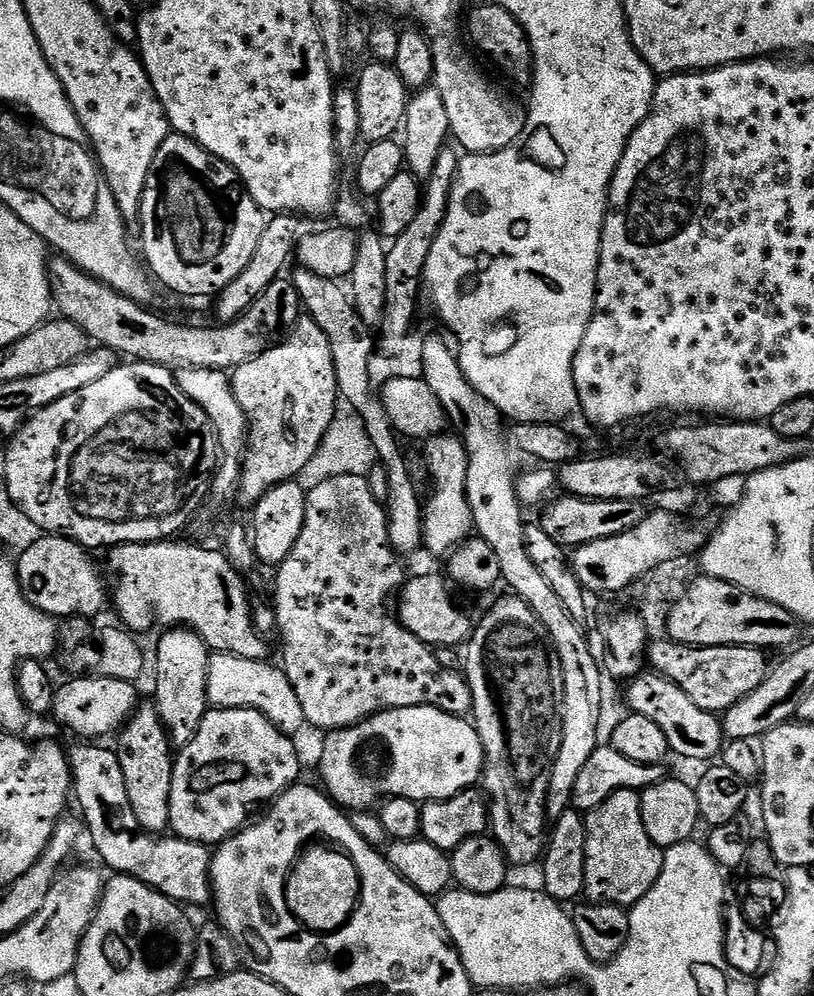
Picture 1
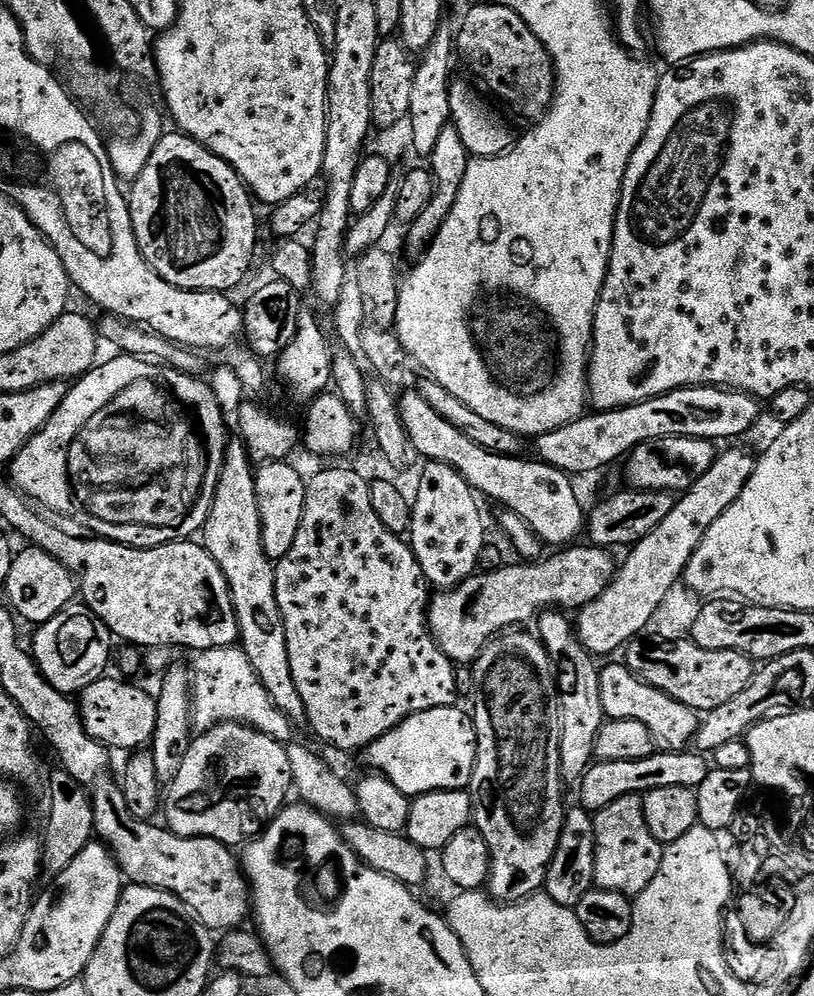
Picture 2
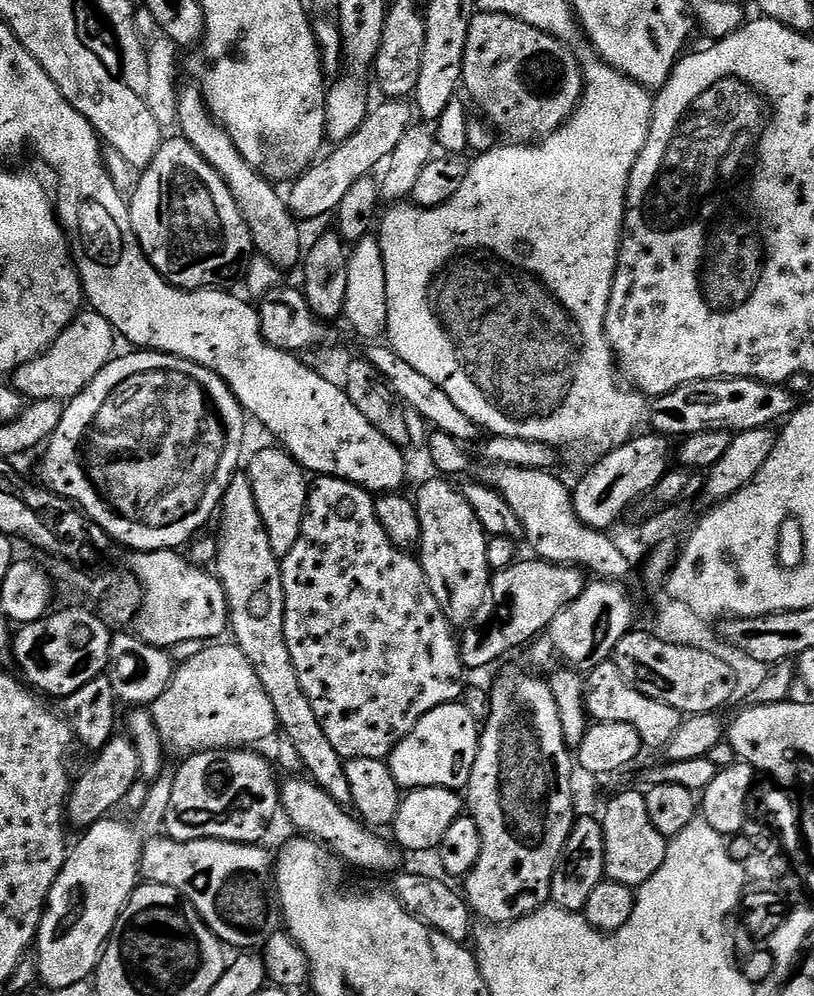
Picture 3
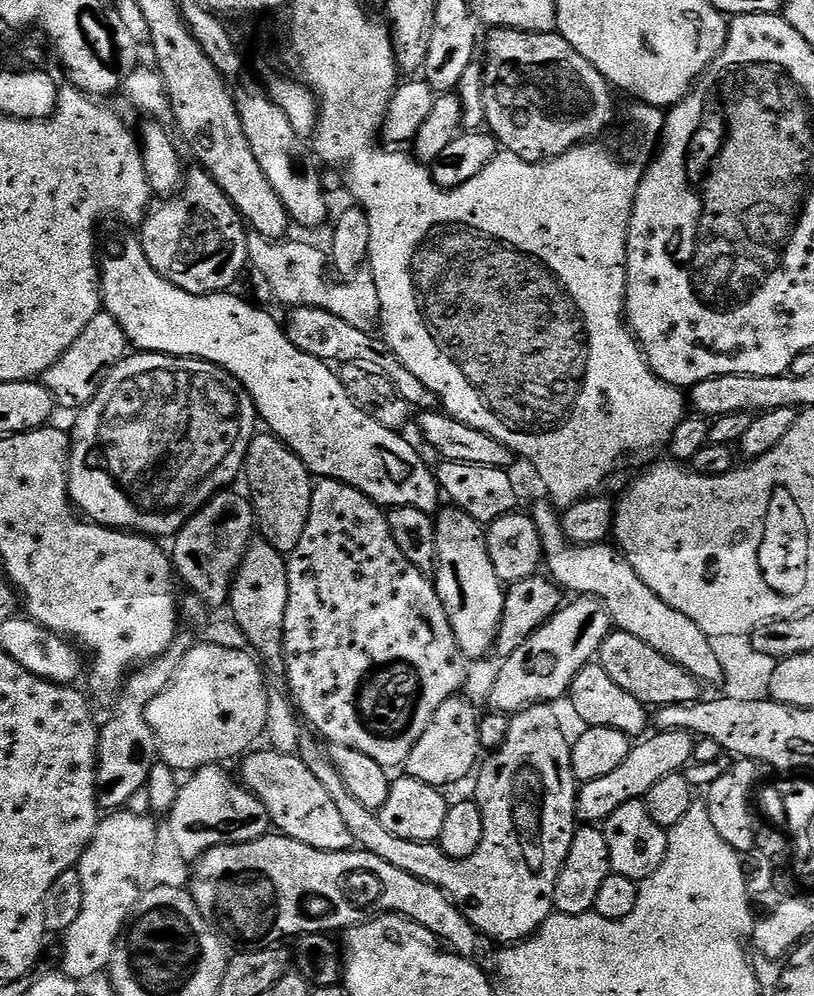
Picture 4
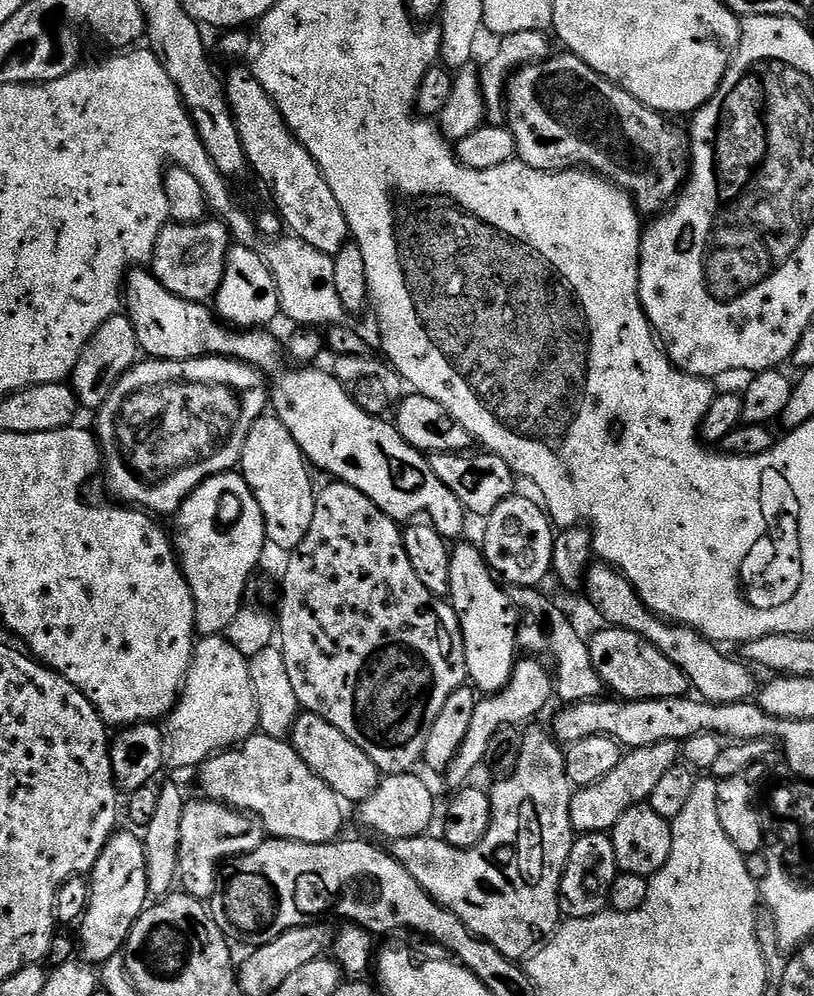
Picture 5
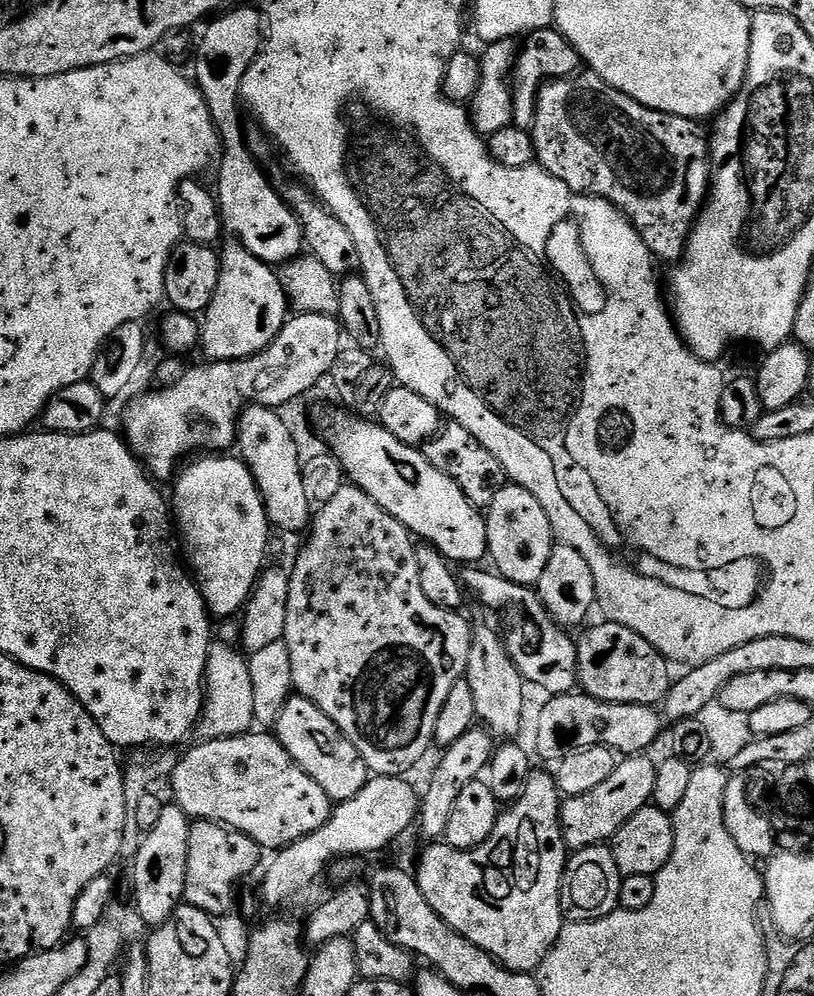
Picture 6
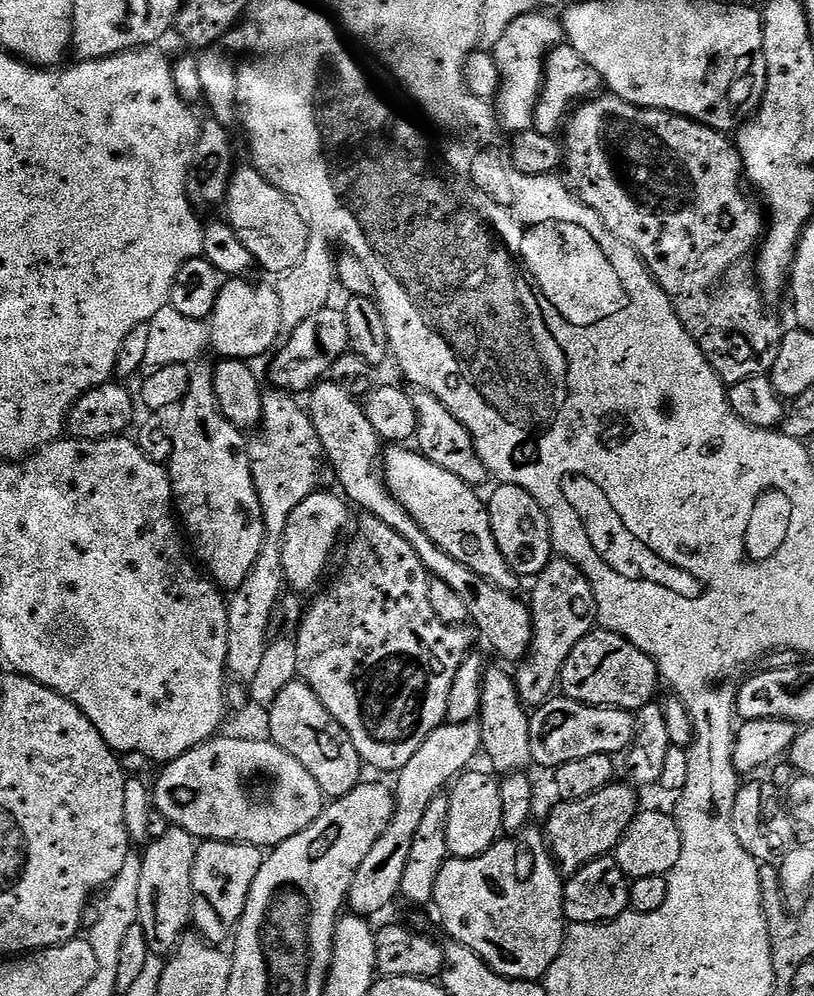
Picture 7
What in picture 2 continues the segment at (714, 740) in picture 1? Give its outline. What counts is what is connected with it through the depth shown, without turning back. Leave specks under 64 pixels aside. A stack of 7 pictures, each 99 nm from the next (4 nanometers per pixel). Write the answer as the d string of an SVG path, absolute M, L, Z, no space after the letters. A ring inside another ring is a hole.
M623 662L603 665L600 668L600 689L605 717L609 720L633 720L642 722L654 738L657 749L661 752L683 752L695 741L696 731L701 717L690 706L682 706L670 694L654 690L646 682L639 680Z

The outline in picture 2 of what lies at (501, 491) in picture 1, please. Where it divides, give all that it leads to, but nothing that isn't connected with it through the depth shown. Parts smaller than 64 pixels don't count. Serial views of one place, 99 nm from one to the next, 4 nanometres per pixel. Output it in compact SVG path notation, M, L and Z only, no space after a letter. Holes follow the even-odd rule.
M545 610L534 621L535 635L543 642L545 650L550 654L552 667L556 669L556 690L560 694L560 773L565 785L579 785L581 778L594 763L598 730L602 730L605 722L604 707L602 706L602 690L600 689L600 668L597 657L585 650L580 644L573 621L567 620L565 613L560 610Z

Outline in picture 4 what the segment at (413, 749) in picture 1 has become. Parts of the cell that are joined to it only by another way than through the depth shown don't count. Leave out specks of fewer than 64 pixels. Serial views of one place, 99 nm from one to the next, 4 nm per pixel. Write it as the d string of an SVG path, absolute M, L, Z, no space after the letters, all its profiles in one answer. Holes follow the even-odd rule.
M457 694L446 702L442 702L442 706L438 706L436 717L430 722L426 734L422 734L422 738L418 738L414 750L410 750L406 761L407 775L437 786L456 784L459 780L466 779L468 775L471 777L482 756L479 740L481 717L481 713L476 713L475 706L464 697L464 694Z

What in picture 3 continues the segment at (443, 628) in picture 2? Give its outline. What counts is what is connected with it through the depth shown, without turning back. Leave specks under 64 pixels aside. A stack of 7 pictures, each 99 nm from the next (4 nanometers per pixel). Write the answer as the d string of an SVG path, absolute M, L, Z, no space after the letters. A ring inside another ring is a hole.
M517 559L509 568L499 569L489 579L483 604L463 629L464 637L461 635L458 640L460 661L465 669L484 668L523 644L531 645L561 610L584 593L586 576L581 569L570 564L531 559Z

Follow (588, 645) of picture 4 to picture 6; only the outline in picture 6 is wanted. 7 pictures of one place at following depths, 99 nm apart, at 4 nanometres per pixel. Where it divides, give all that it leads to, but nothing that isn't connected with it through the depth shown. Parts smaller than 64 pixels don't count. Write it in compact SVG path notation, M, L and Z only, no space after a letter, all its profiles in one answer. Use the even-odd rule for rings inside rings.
M473 726L469 732L462 734L462 738L458 738L458 742L443 749L444 757L433 770L432 777L428 780L428 789L423 789L420 801L418 829L425 836L425 841L436 842L443 837L446 826L450 826L450 814L454 810L454 802L458 802L458 794L462 794L462 790L466 790L472 780L481 779L482 773L489 767L493 751L494 737L483 726Z

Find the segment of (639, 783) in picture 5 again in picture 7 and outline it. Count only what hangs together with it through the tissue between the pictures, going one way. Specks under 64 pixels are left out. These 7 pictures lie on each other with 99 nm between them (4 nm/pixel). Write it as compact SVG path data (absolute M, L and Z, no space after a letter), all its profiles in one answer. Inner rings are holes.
M625 783L607 784L602 790L590 794L590 798L560 800L549 810L548 821L542 824L542 831L552 859L556 861L561 873L577 872L582 870L582 866L615 853L622 834L626 834L626 826L630 826L641 807L636 797L637 789L631 783Z

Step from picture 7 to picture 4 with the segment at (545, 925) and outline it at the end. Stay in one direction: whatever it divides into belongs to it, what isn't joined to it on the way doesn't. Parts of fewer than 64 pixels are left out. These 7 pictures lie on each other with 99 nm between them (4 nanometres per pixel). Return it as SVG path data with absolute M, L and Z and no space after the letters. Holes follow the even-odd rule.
M541 702L515 713L509 719L509 732L505 740L488 756L488 761L483 761L484 769L482 764L479 769L480 777L479 772L475 777L477 780L474 793L476 805L482 810L482 842L478 850L474 850L474 854L470 854L470 858L465 860L424 860L425 845L390 834L390 830L382 826L379 815L373 809L362 806L362 802L358 802L358 798L354 798L354 794L346 790L346 782L342 780L338 766L334 766L329 749L315 735L312 737L304 734L300 738L298 755L310 774L314 774L314 778L318 778L322 786L326 786L326 794L334 798L334 806L338 806L338 811L342 813L342 819L346 822L353 841L363 851L382 858L382 862L390 862L390 866L398 866L398 870L406 870L406 874L414 874L438 886L475 926L477 933L484 935L485 932L490 939L501 940L501 945L511 946L534 935L548 917L553 915L552 899L558 874L566 862L570 842L578 827L578 781L572 769L572 745L570 736L564 733L564 728L560 725L559 714L552 708L555 707L551 703Z

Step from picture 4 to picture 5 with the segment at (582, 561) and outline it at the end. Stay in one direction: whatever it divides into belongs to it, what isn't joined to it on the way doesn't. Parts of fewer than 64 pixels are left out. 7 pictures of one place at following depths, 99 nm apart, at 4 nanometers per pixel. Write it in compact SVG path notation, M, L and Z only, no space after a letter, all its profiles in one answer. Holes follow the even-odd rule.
M603 562L593 563L588 575L584 577L582 592L583 595L588 595L593 610L604 619L603 623L607 627L630 630L662 650L662 654L666 654L666 658L670 658L670 662L674 662L678 670L686 673L694 692L696 688L695 695L699 699L706 700L709 704L743 704L751 697L748 695L752 691L752 695L757 691L758 683L752 677L752 670L747 663L739 659L727 660L720 653L723 651L702 633L683 624L673 624L663 616L655 616L642 602L636 587L617 568L611 568Z

